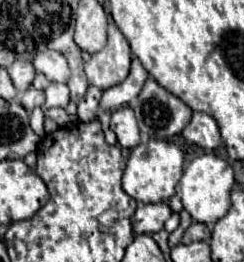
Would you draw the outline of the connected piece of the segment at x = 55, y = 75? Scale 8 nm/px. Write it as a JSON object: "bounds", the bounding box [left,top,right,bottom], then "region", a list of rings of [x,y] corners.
{"bounds":[34,50,70,82],"region":[[[44,50],[44,52],[36,54],[34,68],[38,72],[42,72],[52,82],[66,82],[70,76],[70,68],[68,68],[66,58],[56,50]]]}

